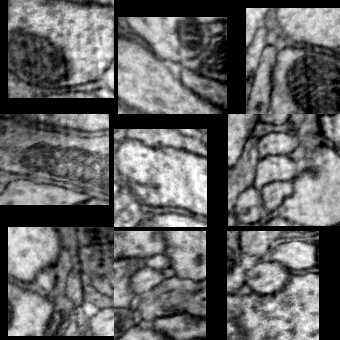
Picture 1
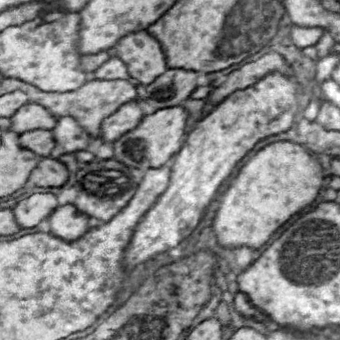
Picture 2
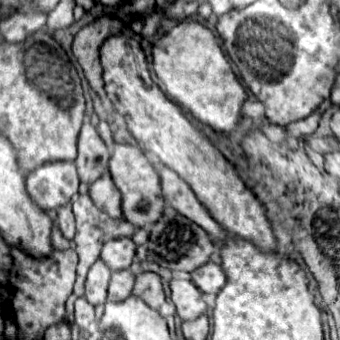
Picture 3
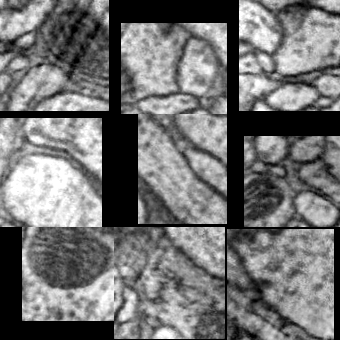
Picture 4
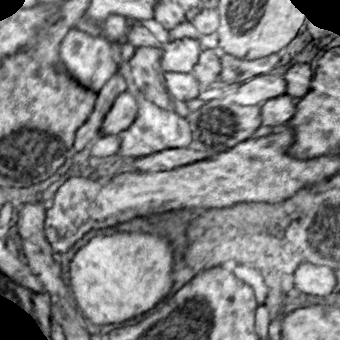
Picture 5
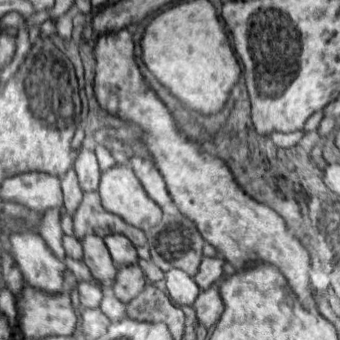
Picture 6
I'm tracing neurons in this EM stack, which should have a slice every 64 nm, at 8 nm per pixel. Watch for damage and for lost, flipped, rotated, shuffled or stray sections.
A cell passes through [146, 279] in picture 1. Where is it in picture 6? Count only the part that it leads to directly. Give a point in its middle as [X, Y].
[72, 247]

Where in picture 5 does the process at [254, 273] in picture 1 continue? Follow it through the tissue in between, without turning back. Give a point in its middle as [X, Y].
[278, 108]

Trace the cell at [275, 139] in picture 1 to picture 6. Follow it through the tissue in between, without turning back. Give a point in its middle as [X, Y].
[92, 322]

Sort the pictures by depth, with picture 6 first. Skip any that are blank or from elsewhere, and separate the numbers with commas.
6, 5, 4, 3, 2, 1

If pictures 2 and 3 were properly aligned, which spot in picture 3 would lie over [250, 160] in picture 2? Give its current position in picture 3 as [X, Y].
[171, 88]

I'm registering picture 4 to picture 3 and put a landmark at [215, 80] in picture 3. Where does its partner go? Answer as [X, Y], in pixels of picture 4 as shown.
[65, 223]

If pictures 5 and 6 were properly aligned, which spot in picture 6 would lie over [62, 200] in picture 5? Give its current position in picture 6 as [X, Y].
[101, 77]

